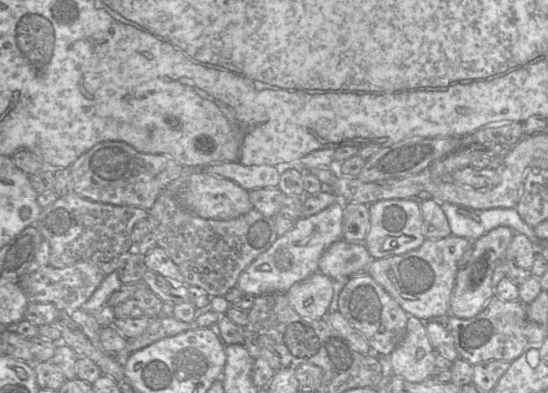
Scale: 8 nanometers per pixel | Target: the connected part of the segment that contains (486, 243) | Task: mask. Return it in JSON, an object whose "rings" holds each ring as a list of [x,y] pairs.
{"rings":[[[506,226],[491,230],[473,241],[458,262],[458,271],[450,300],[450,315],[461,319],[470,319],[478,315],[487,302],[495,295],[492,276],[497,264],[504,259],[504,254],[515,232]]]}

